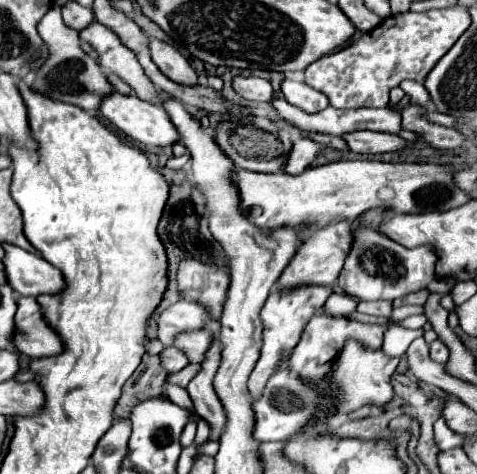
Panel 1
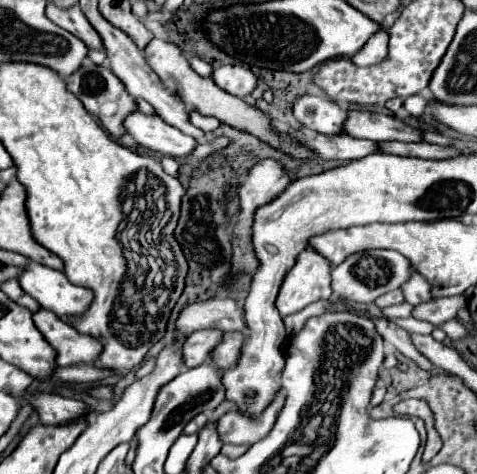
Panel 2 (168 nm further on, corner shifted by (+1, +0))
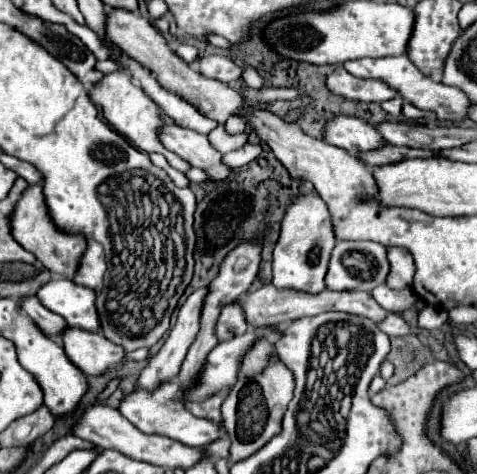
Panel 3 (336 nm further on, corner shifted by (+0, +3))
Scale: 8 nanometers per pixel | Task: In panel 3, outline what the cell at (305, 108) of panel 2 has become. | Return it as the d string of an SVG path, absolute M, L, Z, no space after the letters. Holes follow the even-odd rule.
M336 115L334 119L326 121L322 129L322 137L336 147L342 147L350 153L376 149L378 145L386 145L378 133L374 133L374 127L366 121L350 115Z

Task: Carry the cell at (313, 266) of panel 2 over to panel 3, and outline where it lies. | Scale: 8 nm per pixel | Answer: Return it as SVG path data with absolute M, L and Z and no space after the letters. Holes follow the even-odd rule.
M314 195L296 197L294 203L286 209L282 219L280 239L274 249L274 287L276 289L294 289L304 293L320 293L326 289L324 277L328 271L330 253L336 245L336 237L330 225L330 213L326 203Z

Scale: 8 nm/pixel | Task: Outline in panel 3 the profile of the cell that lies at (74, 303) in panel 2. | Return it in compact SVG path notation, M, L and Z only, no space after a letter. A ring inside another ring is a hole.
M54 277L36 291L36 297L42 301L46 309L64 317L68 327L82 327L82 321L86 321L86 327L82 329L86 331L100 329L92 289L84 285L76 285L74 281L64 277ZM76 317L84 317L84 319L76 321Z

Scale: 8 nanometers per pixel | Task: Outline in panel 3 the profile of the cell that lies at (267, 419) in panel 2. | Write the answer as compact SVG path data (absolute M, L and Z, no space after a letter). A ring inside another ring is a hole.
M170 381L166 385L160 385L154 393L136 391L136 393L126 395L118 409L142 433L168 435L168 437L184 443L184 445L190 445L190 447L204 447L204 445L216 441L216 439L224 437L226 435L226 427L222 423L218 425L218 423L208 421L208 419L198 419L186 407L180 407L178 397L174 397L174 395L178 395L178 389L180 389L180 385L176 381Z

